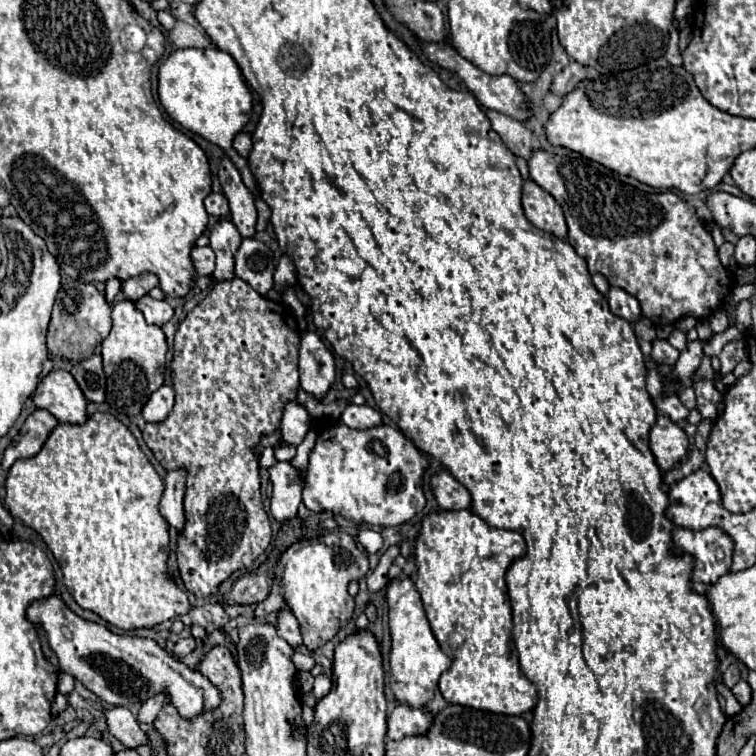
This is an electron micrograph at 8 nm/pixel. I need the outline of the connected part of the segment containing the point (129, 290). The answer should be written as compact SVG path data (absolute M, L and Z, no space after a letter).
M142 273L142 275L138 275L138 277L126 279L126 281L122 283L122 293L124 293L128 299L136 301L136 299L144 297L144 295L146 295L152 287L156 287L156 285L158 285L158 277L154 277L154 273Z

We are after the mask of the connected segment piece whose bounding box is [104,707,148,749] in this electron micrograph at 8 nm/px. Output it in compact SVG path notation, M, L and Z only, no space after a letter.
M118 707L118 709L108 709L104 711L104 719L108 725L108 731L122 741L122 745L136 749L138 745L146 743L146 735L142 733L142 729L138 727L138 721L132 717L130 709L126 707Z

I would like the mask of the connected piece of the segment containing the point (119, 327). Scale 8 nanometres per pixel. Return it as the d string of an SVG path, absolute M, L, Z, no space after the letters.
M120 301L112 309L112 331L102 341L104 373L106 373L106 403L122 415L140 415L150 395L164 383L166 365L166 337L156 325L148 325L144 315L132 301Z

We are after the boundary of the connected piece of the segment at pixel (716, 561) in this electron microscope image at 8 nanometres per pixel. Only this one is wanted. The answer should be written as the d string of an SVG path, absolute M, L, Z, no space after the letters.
M674 529L674 551L690 553L696 559L694 581L712 585L718 577L730 571L730 561L734 555L734 541L722 533L722 529Z

